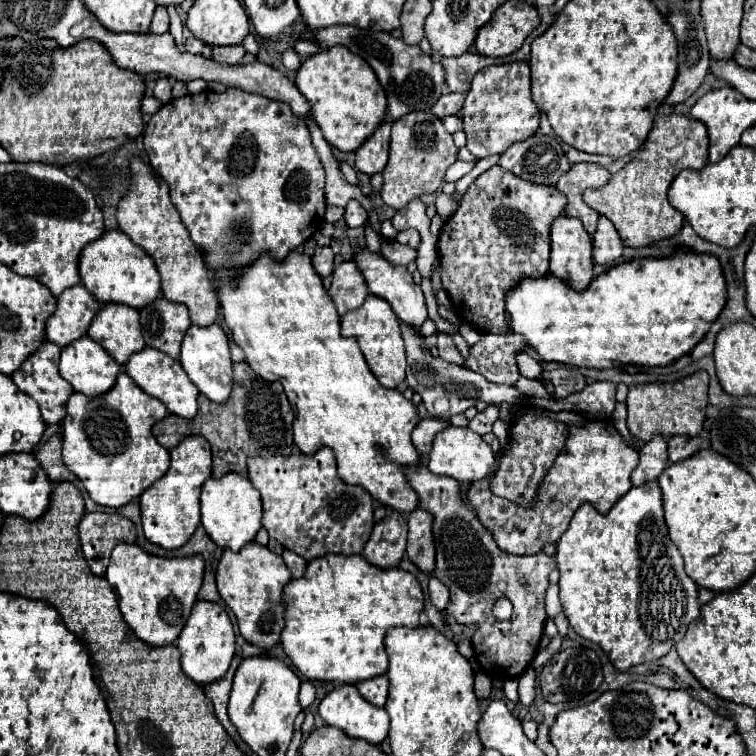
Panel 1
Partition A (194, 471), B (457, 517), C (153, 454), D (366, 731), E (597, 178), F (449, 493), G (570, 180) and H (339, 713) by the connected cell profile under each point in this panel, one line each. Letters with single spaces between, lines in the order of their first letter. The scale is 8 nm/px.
A
B F
C
D H
E G

